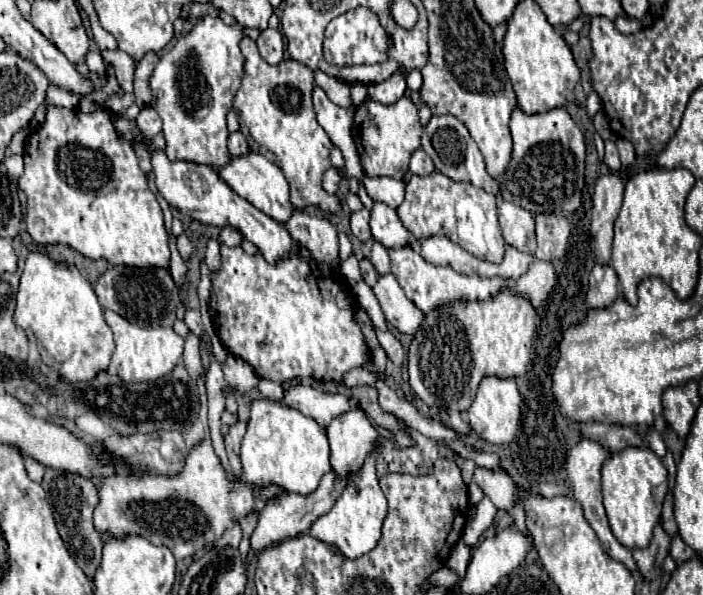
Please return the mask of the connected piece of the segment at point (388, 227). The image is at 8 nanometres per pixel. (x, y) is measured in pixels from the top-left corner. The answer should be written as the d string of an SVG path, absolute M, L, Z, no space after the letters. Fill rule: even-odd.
M376 201L370 215L372 215L372 219L370 219L372 235L384 247L398 249L398 247L406 247L410 243L416 243L416 237L410 235L410 231L402 225L396 209Z

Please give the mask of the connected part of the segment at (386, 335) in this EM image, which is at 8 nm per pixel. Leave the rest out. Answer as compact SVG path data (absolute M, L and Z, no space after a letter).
M376 329L376 337L378 337L380 345L386 349L388 359L392 363L396 363L396 365L402 365L402 361L404 361L404 349L402 349L400 341L390 331L380 331L380 329Z

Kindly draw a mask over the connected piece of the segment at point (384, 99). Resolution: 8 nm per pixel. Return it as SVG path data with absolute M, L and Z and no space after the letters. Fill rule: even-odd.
M398 69L392 77L380 83L368 85L368 97L380 103L394 103L404 95L404 91L406 91L406 71L404 69Z

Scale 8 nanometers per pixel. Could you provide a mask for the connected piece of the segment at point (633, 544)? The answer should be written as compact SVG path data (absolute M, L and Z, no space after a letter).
M630 447L610 455L602 467L602 493L614 537L628 549L650 545L654 527L660 523L664 495L668 493L668 471L662 459L648 447Z

